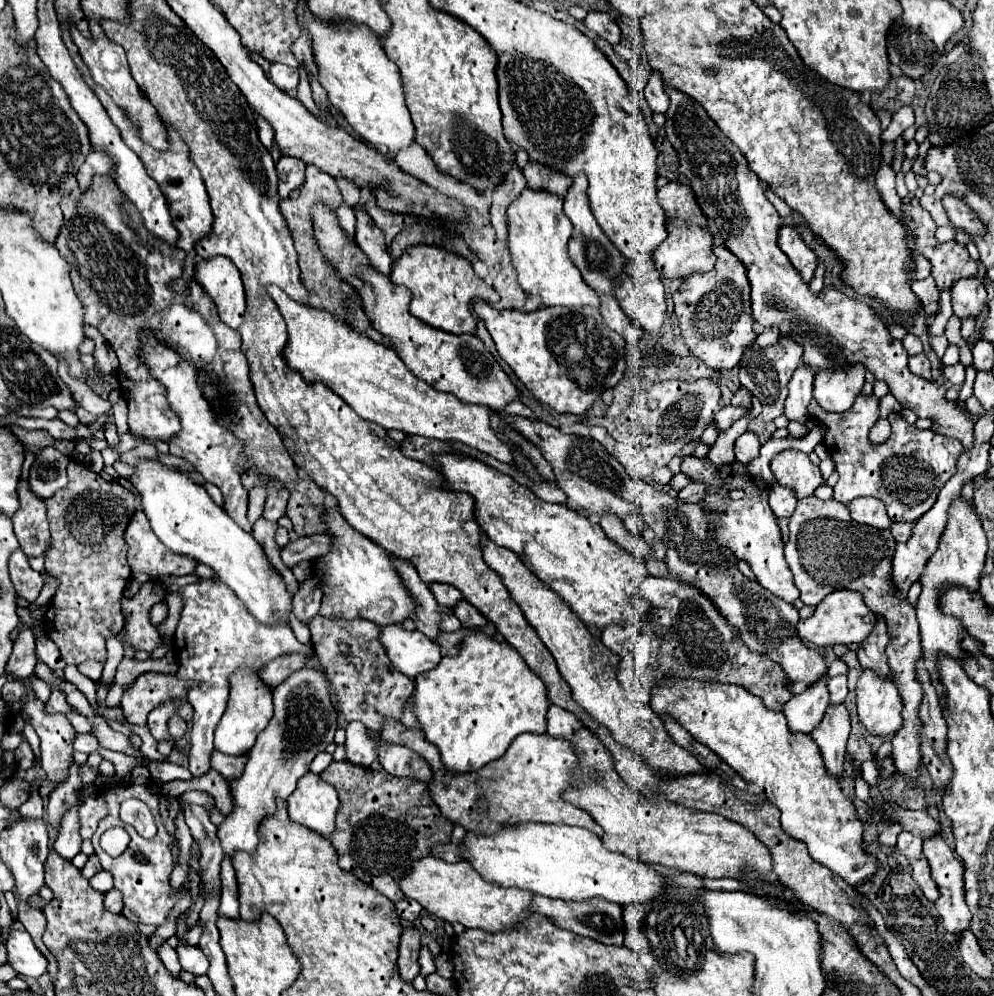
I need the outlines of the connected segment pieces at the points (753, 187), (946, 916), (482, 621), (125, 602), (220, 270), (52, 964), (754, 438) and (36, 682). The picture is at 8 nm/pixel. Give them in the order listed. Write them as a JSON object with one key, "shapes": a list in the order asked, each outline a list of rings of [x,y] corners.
{"shapes":[[[[669,88],[669,110],[667,110],[667,122],[665,132],[669,142],[679,154],[679,172],[687,176],[689,186],[693,188],[699,206],[703,212],[717,222],[719,228],[725,232],[725,246],[733,250],[733,254],[745,264],[747,276],[751,282],[751,304],[753,304],[753,318],[761,326],[773,326],[777,324],[781,328],[781,334],[791,336],[797,344],[803,346],[803,362],[809,362],[813,368],[845,368],[849,364],[863,364],[877,380],[885,380],[889,384],[891,394],[901,402],[903,408],[909,408],[917,414],[917,418],[931,418],[931,430],[949,438],[955,438],[963,444],[965,450],[973,448],[973,418],[971,414],[961,408],[957,402],[951,402],[945,398],[945,386],[939,386],[933,380],[917,378],[907,368],[907,350],[903,344],[895,338],[891,338],[885,324],[877,318],[873,308],[861,300],[853,300],[845,296],[843,292],[835,288],[823,288],[819,294],[813,294],[801,278],[797,278],[797,270],[789,266],[789,258],[781,254],[781,248],[777,246],[777,232],[773,232],[773,204],[765,196],[765,188],[757,174],[749,168],[747,158],[741,154],[741,150],[729,142],[729,138],[717,128],[717,124],[709,118],[705,108],[695,102],[691,96],[681,94],[679,90]]],[[[941,836],[937,838],[927,838],[923,842],[923,852],[925,858],[929,860],[931,866],[931,874],[939,884],[939,900],[935,902],[935,908],[943,920],[943,926],[947,928],[947,932],[951,932],[953,936],[961,936],[965,930],[969,930],[969,922],[971,922],[971,912],[965,904],[965,894],[963,894],[963,866],[961,862],[955,858],[955,854],[951,852],[951,848],[945,844],[945,840]]],[[[461,600],[457,602],[457,606],[453,608],[453,612],[457,614],[457,618],[461,620],[463,628],[469,628],[469,630],[475,630],[475,628],[481,628],[487,624],[487,618],[473,606],[469,604],[467,600]]],[[[145,582],[136,597],[121,599],[121,610],[125,619],[125,642],[135,650],[153,652],[157,648],[159,630],[149,622],[149,610],[153,604],[165,600],[165,588],[159,582]]],[[[229,258],[199,260],[193,278],[213,300],[221,322],[235,330],[237,324],[243,322],[245,292],[239,270],[233,262],[229,262]]],[[[17,900],[17,910],[19,910],[17,920],[31,934],[31,938],[33,938],[35,946],[41,950],[41,954],[47,956],[47,960],[49,960],[49,974],[51,974],[51,978],[55,978],[55,974],[57,974],[57,960],[51,956],[51,952],[47,950],[47,946],[41,940],[41,934],[45,930],[45,914],[41,910],[37,910],[37,908],[31,908],[25,902],[19,902],[19,900]]],[[[747,430],[735,442],[735,458],[737,458],[737,462],[741,462],[741,464],[751,462],[753,458],[759,456],[759,448],[761,448],[759,436],[755,432],[749,432]]],[[[35,674],[29,678],[29,682],[31,682],[31,688],[35,690],[37,698],[41,698],[41,702],[45,702],[45,700],[50,697],[51,690],[49,690],[49,688],[47,688],[47,686],[45,686],[45,684],[35,676]]]]}

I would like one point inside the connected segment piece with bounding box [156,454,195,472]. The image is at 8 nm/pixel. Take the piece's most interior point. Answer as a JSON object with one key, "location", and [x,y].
{"location":[170,460]}

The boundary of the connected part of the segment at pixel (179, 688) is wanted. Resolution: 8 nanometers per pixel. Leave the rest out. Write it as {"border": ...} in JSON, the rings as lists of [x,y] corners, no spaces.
{"border":[[[145,672],[141,674],[133,686],[123,694],[121,708],[127,716],[129,724],[145,726],[147,714],[157,706],[165,704],[167,700],[179,702],[177,714],[187,718],[193,714],[193,706],[187,700],[187,682],[173,676],[173,674],[159,674],[159,672]]]}

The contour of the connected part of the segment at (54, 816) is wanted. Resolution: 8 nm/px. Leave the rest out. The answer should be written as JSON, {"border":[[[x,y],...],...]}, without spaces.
{"border":[[[79,764],[71,766],[67,782],[57,786],[51,796],[49,796],[49,806],[47,806],[47,822],[57,830],[61,822],[61,814],[75,802],[75,792],[79,788]]]}

